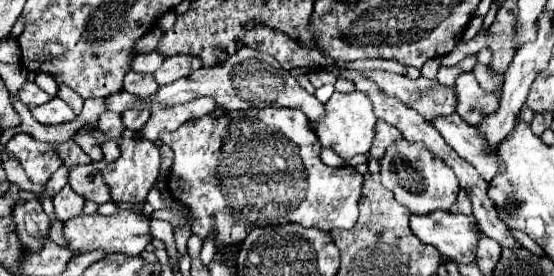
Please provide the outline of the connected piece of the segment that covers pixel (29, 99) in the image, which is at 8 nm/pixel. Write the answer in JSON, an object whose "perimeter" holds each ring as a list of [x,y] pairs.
{"perimeter":[[[26,82],[20,90],[20,100],[28,106],[30,104],[36,106],[36,104],[46,104],[48,100],[52,100],[52,96],[48,92],[44,92],[36,82]]]}

